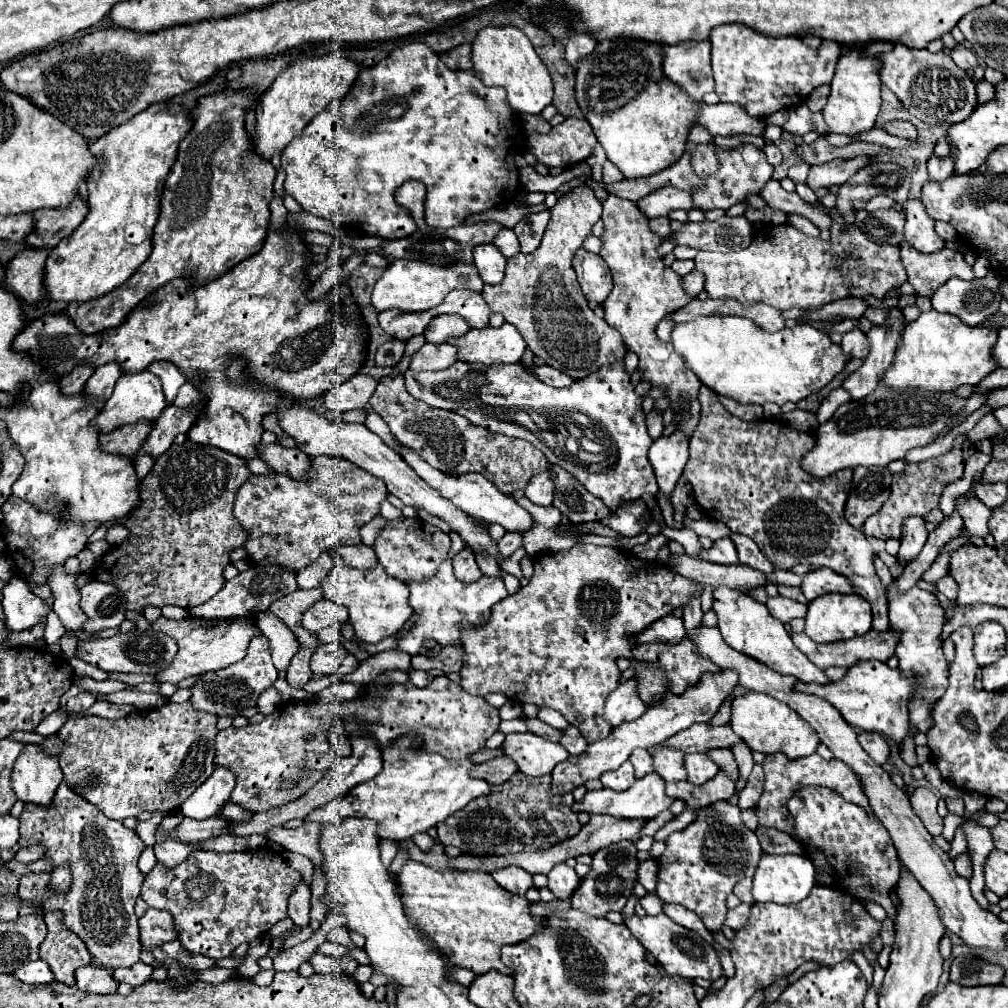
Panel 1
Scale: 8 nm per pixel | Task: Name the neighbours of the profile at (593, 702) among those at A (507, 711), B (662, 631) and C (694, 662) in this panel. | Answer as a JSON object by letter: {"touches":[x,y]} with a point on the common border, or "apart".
{"A":{"touches":[515,701]},"B":{"touches":[648,626]},"C":{"touches":[654,663]}}

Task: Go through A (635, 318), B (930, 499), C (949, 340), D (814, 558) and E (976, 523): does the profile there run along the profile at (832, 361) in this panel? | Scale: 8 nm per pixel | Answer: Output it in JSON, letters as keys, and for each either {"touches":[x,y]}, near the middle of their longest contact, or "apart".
{"A":{"touches":[685,363]},"B":"apart","C":"apart","D":{"touches":[710,389]},"E":"apart"}

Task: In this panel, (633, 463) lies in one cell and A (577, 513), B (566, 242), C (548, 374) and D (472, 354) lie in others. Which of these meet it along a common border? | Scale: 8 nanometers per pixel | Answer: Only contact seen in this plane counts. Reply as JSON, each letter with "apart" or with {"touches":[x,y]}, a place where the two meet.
{"A":{"touches":[584,486]},"B":{"touches":[598,368]},"C":{"touches":[547,383]},"D":{"touches":[488,365]}}

